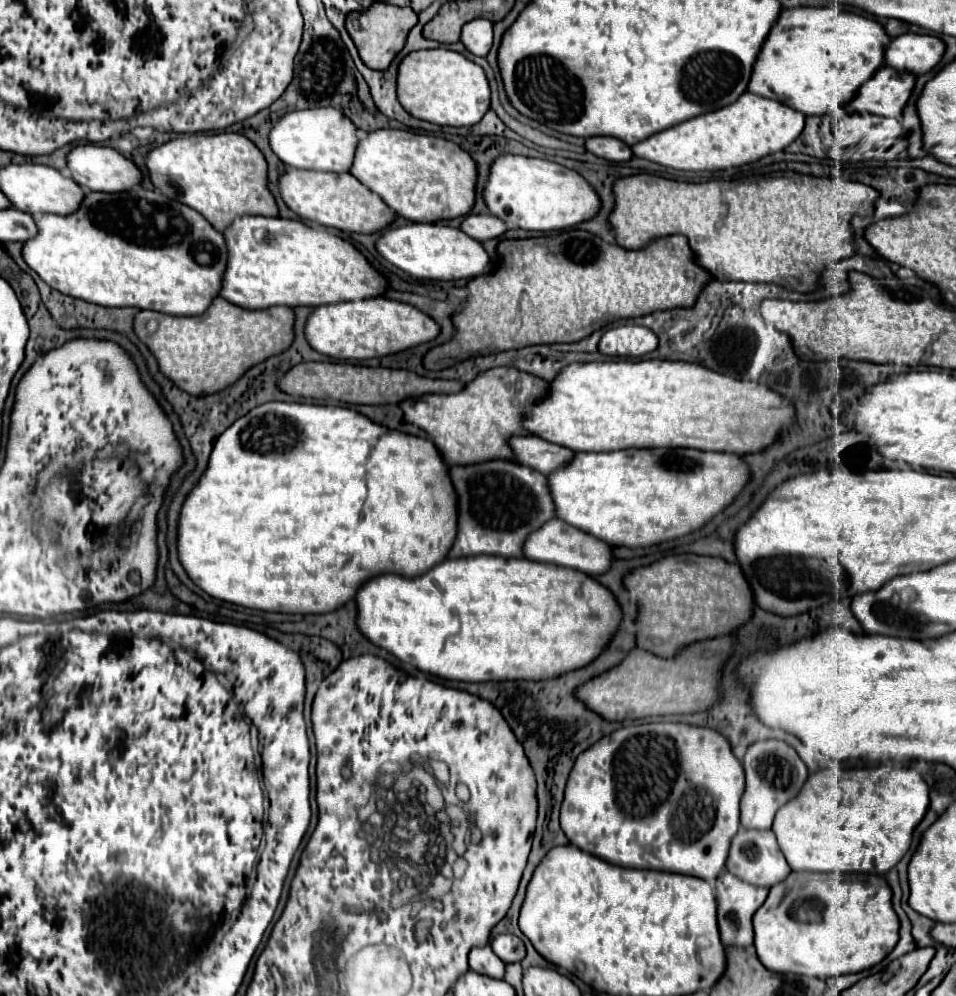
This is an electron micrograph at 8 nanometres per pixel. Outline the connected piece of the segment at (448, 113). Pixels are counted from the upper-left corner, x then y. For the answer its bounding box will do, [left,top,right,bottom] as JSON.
[397,48,491,126]

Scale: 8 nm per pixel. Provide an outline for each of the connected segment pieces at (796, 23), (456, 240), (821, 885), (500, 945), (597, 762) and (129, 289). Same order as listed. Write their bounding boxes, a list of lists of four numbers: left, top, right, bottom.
[[749,6,889,116],[377,224,491,280],[753,872,899,980],[491,934,525,964],[561,722,745,882],[23,188,227,316]]

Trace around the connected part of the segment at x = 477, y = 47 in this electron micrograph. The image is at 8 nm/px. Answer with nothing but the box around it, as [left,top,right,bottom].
[461,18,493,56]

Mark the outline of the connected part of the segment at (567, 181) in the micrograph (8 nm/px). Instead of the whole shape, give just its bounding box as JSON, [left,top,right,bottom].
[485,156,601,230]

